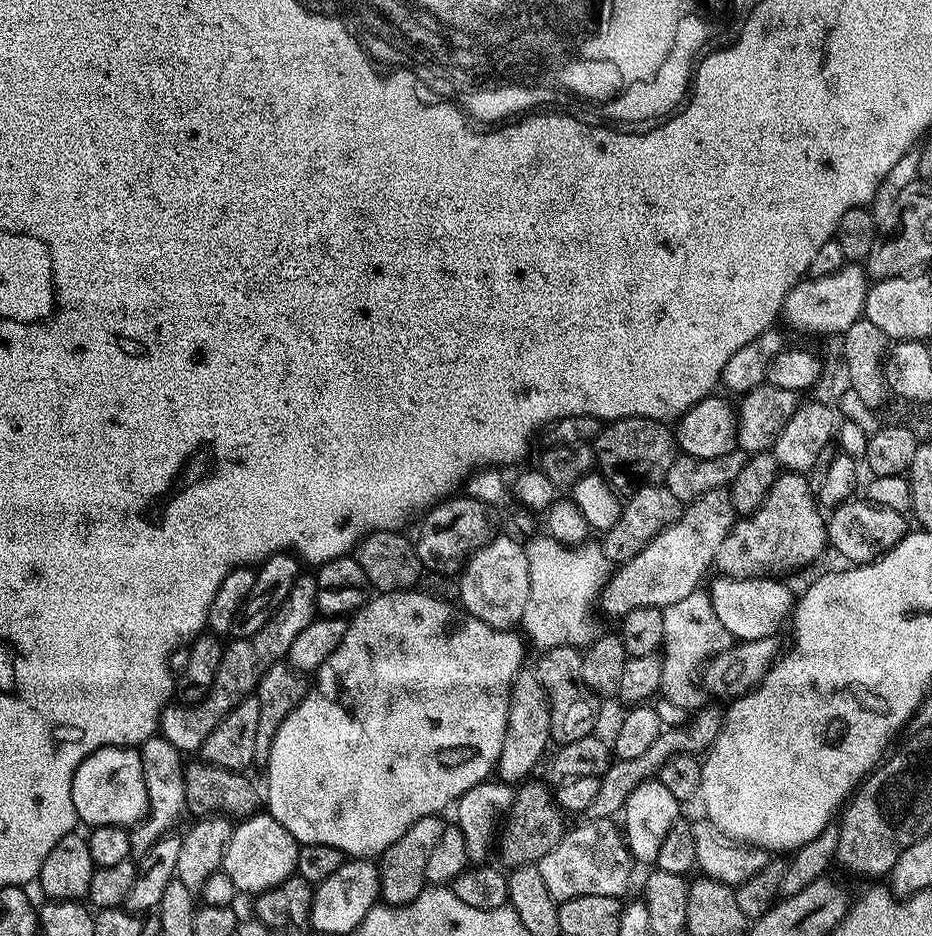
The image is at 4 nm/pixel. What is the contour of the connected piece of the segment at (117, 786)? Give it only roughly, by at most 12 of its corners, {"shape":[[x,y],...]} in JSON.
{"shape":[[132,746],[78,766],[74,810],[88,826],[135,826],[148,813]]}

